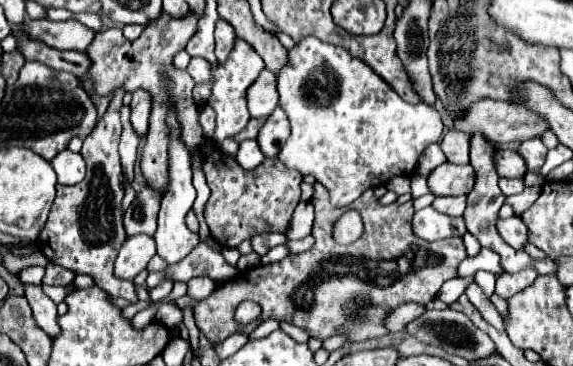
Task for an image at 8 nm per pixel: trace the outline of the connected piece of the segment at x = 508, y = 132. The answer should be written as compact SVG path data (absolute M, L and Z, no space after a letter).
M482 98L478 102L474 102L470 106L470 110L466 110L466 114L460 114L456 120L454 120L454 128L456 130L464 130L464 132L480 132L480 134L486 134L486 138L490 138L492 142L512 142L512 140L528 140L528 138L534 138L534 136L540 136L548 124L542 120L542 116L522 108L522 106L516 106L512 102L502 102L502 100L488 100L488 98Z

